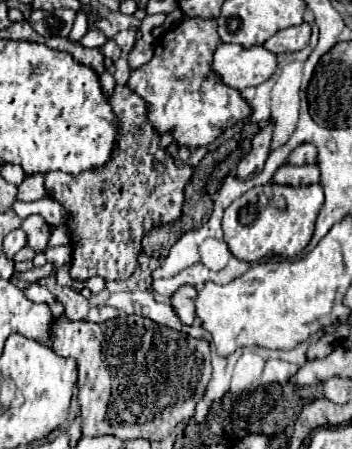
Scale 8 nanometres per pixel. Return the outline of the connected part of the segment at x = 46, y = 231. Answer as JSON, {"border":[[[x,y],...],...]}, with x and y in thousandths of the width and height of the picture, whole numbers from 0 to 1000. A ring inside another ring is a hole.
{"border":[[[85,479],[65,492],[60,510],[77,519],[77,546],[99,559],[134,559],[139,555],[139,528],[145,528],[145,506],[134,492],[122,492],[116,479]]]}

